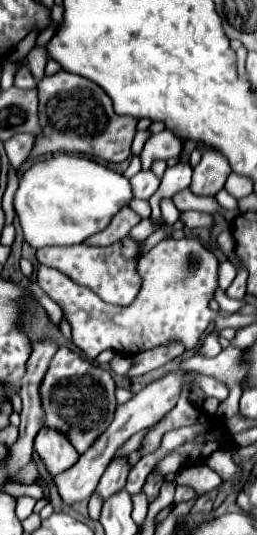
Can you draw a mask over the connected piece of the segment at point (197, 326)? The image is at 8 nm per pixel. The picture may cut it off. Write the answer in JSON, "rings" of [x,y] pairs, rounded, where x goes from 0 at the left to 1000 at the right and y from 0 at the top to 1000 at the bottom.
{"rings":[[[650,443],[541,484],[533,507],[549,514],[549,544],[533,548],[533,559],[518,559],[502,574],[424,570],[393,563],[385,551],[362,551],[346,536],[315,536],[307,529],[284,529],[284,521],[268,521],[253,510],[175,495],[152,495],[144,529],[245,578],[253,593],[276,604],[284,641],[339,664],[346,675],[370,675],[370,667],[409,652],[440,652],[471,664],[525,664],[658,637],[704,637],[720,652],[767,652],[782,626],[837,593],[837,585],[813,578],[813,559],[829,559],[829,544],[844,540],[844,495],[852,484],[821,469],[805,469],[767,447]]]}

